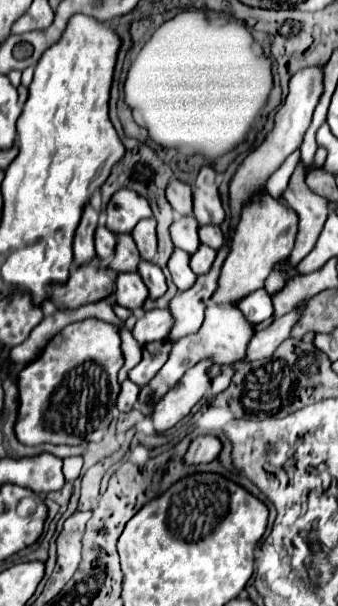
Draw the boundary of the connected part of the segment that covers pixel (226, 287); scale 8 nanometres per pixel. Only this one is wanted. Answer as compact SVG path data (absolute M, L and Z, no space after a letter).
M259 191L241 211L241 221L233 233L231 253L221 267L219 287L213 295L213 301L217 305L231 305L233 301L239 301L241 297L263 287L265 277L273 271L275 265L281 263L281 251L293 249L297 223L299 215L295 209L285 205L281 199L271 197L267 191Z

